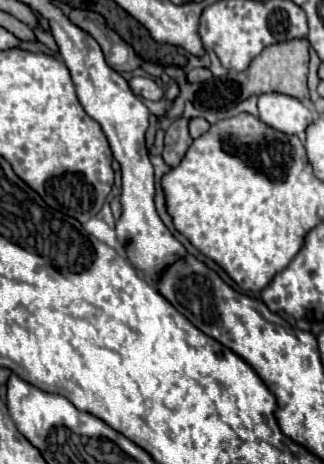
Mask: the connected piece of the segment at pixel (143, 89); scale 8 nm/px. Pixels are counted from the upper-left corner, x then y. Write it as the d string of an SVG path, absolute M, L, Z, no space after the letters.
M133 77L129 81L129 87L135 95L141 95L149 101L159 101L159 99L165 99L165 91L149 77Z

